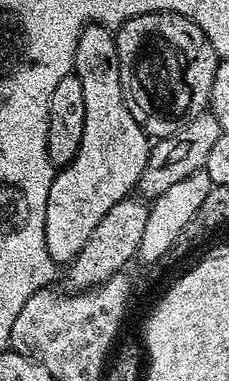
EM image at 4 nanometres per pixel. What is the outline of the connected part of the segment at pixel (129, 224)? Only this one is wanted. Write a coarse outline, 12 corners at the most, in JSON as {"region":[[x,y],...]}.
{"region":[[118,201],[67,264],[73,288],[135,260],[149,204]]}

